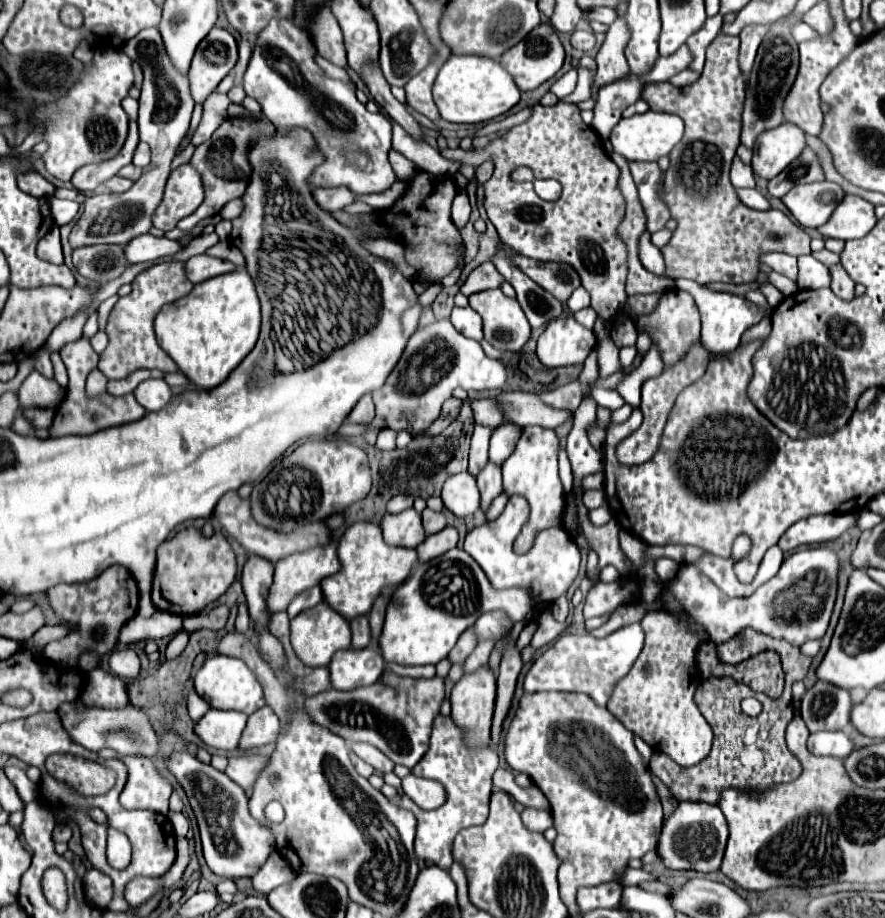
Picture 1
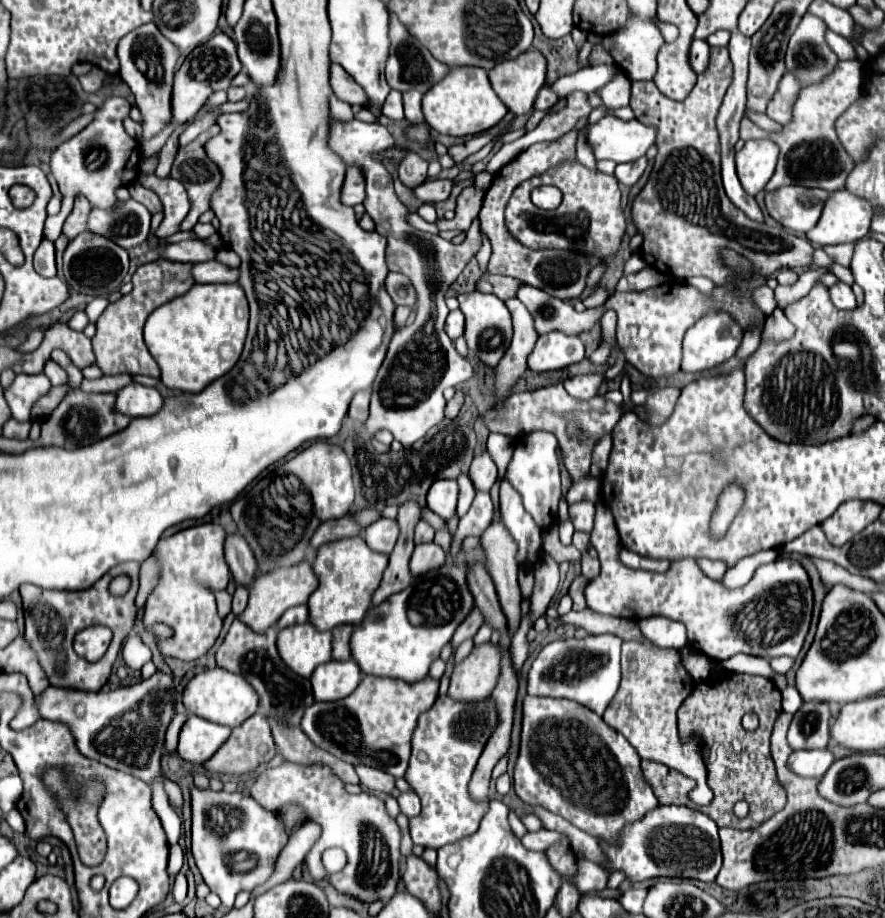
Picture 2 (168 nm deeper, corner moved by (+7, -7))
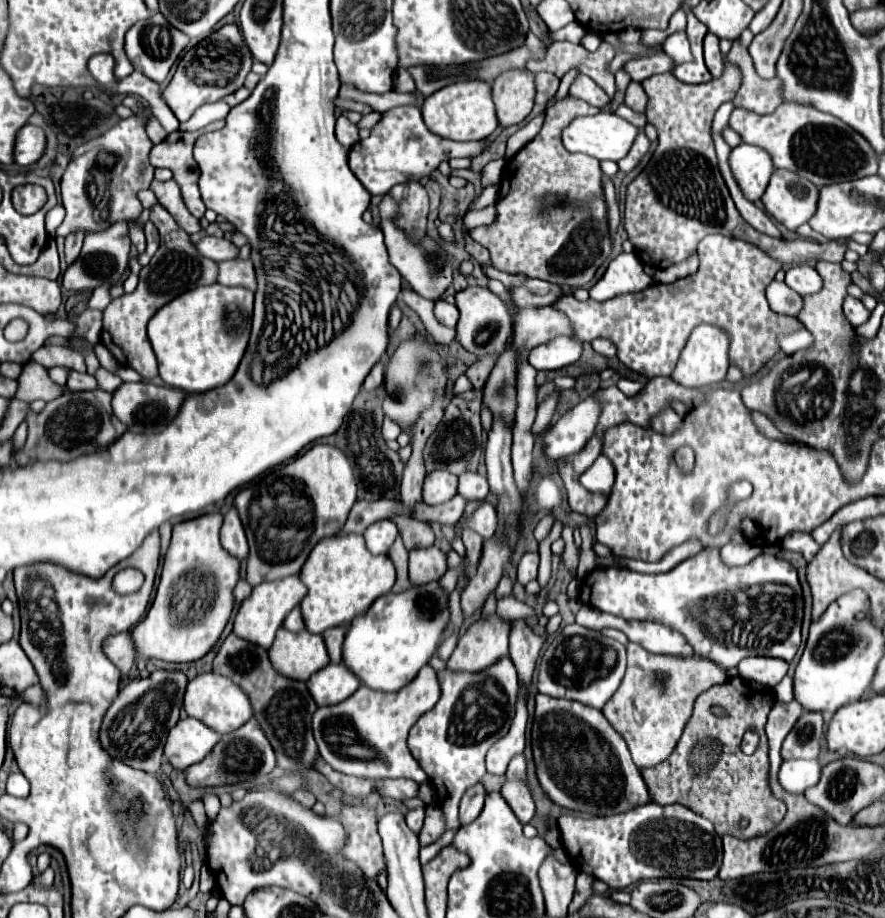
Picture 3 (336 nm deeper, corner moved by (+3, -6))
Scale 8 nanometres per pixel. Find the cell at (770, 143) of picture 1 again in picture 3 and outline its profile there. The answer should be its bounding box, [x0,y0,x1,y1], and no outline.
[730,145,774,201]

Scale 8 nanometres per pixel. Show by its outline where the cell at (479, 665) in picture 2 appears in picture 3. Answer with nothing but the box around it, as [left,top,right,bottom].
[446,613,512,671]

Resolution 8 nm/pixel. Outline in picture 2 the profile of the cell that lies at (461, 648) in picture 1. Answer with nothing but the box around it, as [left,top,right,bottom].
[452,608,482,650]

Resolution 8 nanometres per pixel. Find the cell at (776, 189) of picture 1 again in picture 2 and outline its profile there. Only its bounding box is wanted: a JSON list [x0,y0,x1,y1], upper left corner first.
[740,60,862,192]

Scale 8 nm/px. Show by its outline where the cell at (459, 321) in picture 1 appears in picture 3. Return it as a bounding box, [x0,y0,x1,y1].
[434,301,458,327]

